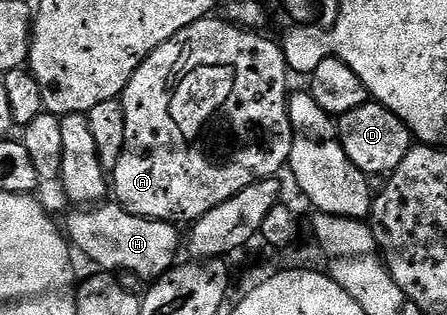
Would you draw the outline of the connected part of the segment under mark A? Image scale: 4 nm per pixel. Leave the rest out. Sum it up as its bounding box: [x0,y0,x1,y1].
[113,17,295,221]

